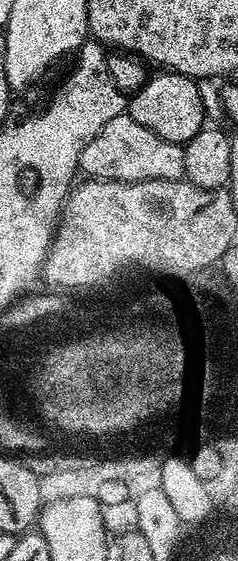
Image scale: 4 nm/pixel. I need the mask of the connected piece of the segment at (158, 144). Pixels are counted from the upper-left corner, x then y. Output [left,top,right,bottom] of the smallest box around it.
[79,113,186,182]

